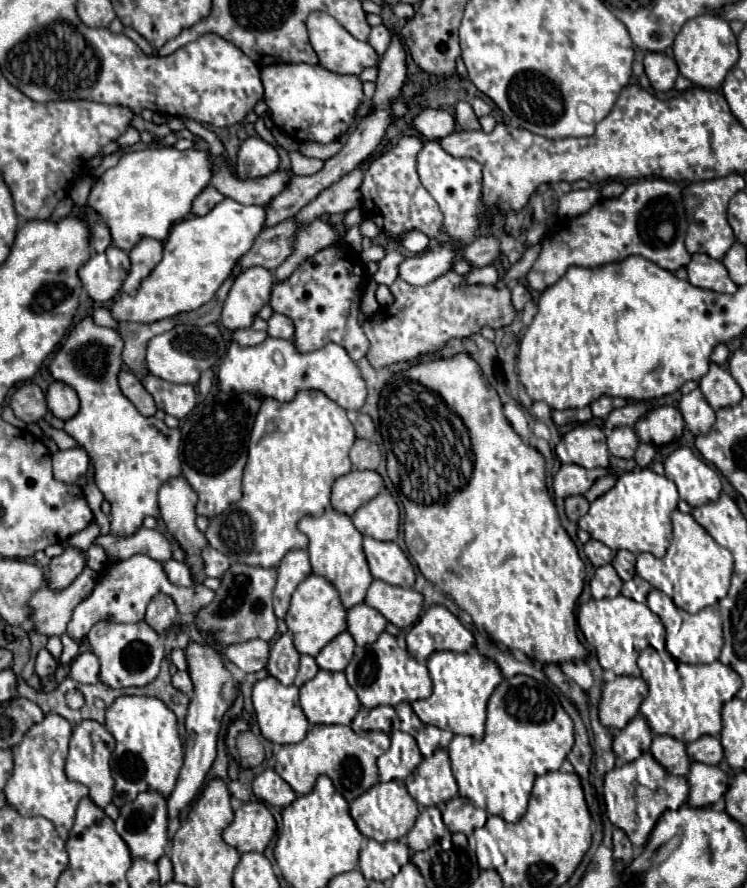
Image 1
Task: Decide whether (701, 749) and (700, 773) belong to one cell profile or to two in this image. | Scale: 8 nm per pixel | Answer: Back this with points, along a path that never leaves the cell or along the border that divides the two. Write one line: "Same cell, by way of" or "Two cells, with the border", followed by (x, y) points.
Two cells, with the border (692, 762), (698, 761), (701, 763), (706, 763), (707, 765), (719, 766)

